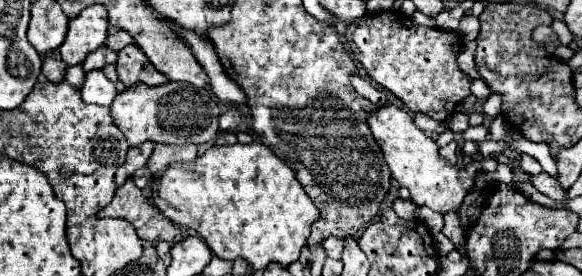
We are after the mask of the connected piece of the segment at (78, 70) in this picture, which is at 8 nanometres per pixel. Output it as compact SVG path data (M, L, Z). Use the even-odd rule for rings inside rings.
M71 66L71 68L67 68L65 80L67 80L71 86L75 86L75 88L81 88L81 86L83 86L83 80L85 80L83 66Z

